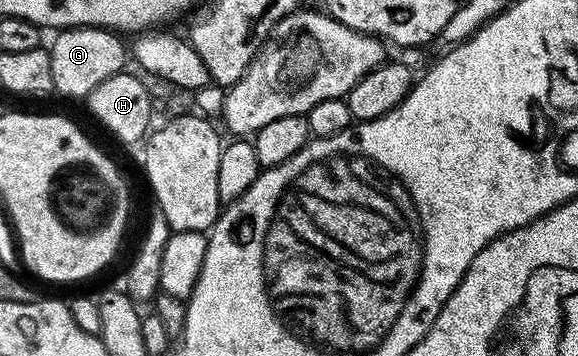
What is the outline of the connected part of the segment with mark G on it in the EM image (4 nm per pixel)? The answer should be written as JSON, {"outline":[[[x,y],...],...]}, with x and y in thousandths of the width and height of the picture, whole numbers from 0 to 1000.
{"outline":[[[137,73],[107,81],[100,96],[106,98],[93,112],[92,129],[83,132],[92,247],[100,267],[152,278],[154,261],[171,247],[178,225],[192,225],[192,213],[218,194],[220,129],[208,118],[211,110],[197,87],[176,84],[173,73]]]}

